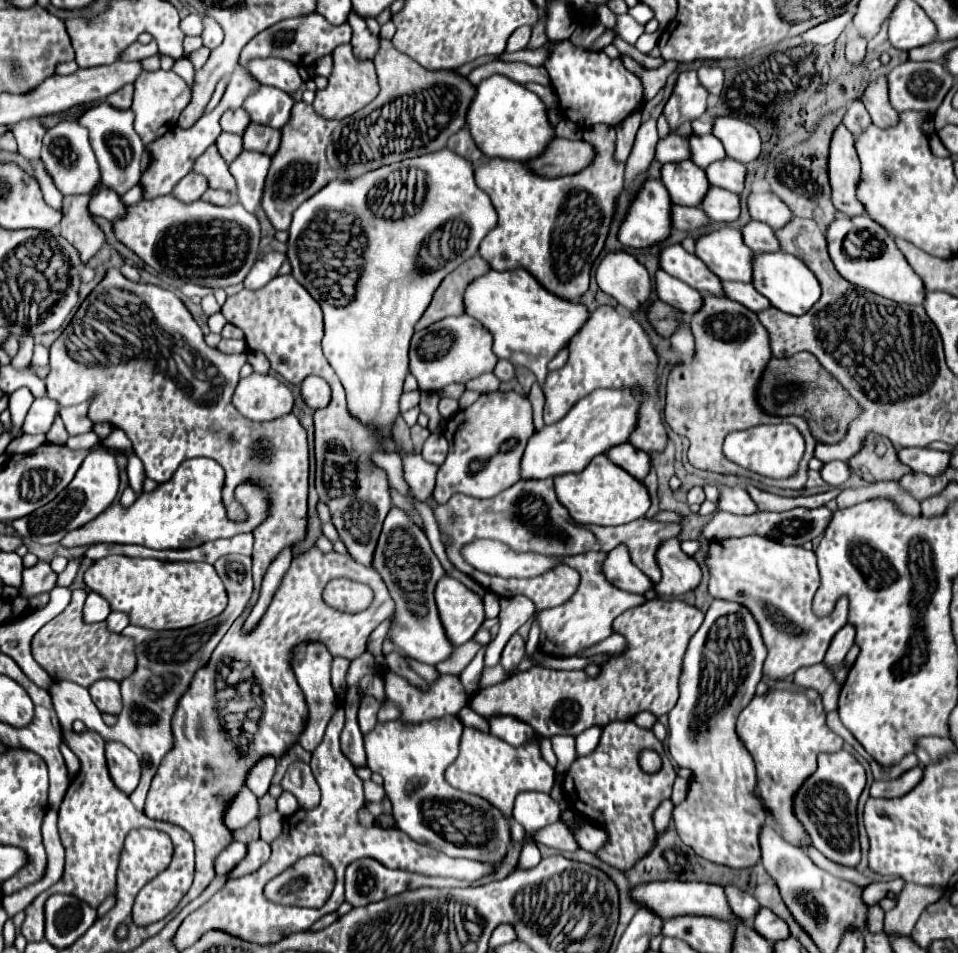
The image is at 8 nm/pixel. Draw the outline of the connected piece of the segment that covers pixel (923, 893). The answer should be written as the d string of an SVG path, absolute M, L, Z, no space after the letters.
M905 883L897 897L897 907L885 915L885 933L893 937L907 937L913 931L923 909L931 901L937 901L941 895L941 887L921 887Z

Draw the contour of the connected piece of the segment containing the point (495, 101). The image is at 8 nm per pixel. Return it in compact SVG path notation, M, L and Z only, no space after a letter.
M499 73L475 85L475 95L467 109L465 121L475 145L483 151L485 157L501 157L525 163L531 159L531 155L539 155L539 151L547 147L547 139L555 137L543 101L523 85Z

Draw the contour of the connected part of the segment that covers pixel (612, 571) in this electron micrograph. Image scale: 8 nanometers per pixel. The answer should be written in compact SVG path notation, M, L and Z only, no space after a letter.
M615 547L607 559L603 561L603 575L607 577L609 583L615 587L629 591L629 593L639 593L643 595L653 587L653 583L643 575L629 559L625 547Z

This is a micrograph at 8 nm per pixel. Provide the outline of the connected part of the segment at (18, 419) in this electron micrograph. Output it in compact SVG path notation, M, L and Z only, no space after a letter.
M17 389L15 393L11 393L9 397L9 411L11 411L11 421L12 421L12 433L14 437L21 436L21 427L23 425L23 419L29 411L33 403L33 395L29 389Z

